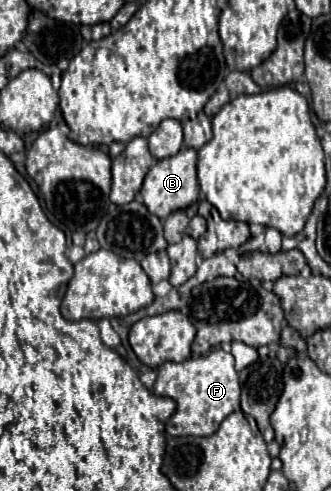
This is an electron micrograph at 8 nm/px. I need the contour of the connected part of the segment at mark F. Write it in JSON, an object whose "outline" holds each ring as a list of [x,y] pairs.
{"outline":[[[216,348],[206,356],[188,358],[184,362],[164,362],[158,368],[154,394],[176,402],[176,410],[166,422],[166,434],[210,436],[228,414],[240,410],[240,382],[238,372],[234,370],[234,356],[222,348]]]}

